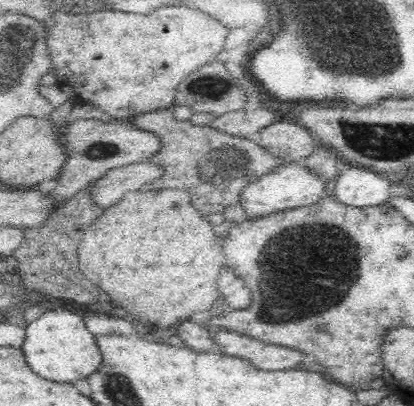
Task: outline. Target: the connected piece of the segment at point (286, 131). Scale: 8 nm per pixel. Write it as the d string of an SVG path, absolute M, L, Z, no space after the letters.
M273 122L260 132L260 145L271 155L284 159L309 157L318 143L299 123Z

